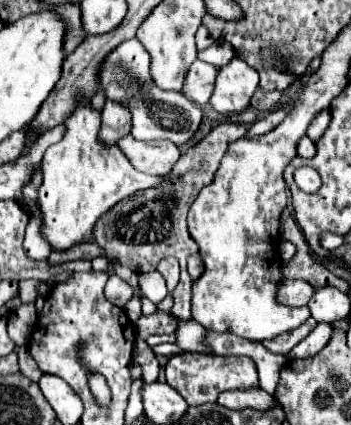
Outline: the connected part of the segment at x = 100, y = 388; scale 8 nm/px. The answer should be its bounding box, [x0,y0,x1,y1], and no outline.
[88,371,112,405]

